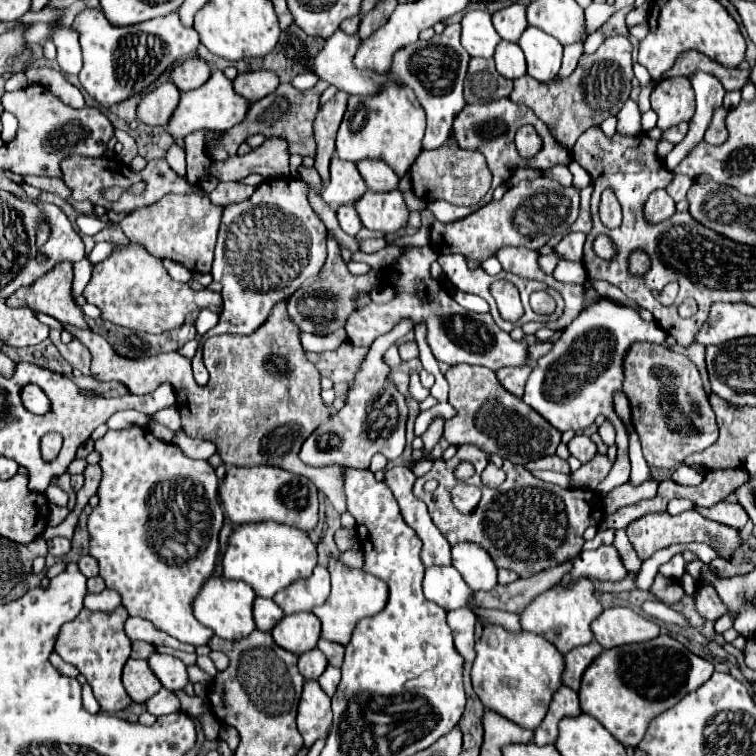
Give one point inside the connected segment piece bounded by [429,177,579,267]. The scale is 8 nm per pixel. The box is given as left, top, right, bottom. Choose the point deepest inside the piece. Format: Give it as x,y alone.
530,213

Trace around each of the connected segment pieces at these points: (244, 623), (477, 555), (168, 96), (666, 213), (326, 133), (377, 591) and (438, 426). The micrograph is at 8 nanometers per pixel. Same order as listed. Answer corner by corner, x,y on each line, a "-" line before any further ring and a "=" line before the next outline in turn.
213,575
203,583
203,589
193,599
191,607
193,607
193,613
195,613
197,621
201,621
205,627
213,629
213,633
217,637
227,639
227,641
237,641
237,639
247,637
255,629
253,611
251,611
253,601
255,601
255,591
247,583
231,581
231,579
=
469,541
453,545
451,565
461,573
473,591
489,591
497,585
497,567
481,545
=
167,81
157,85
153,91
145,93
137,105
137,117
145,125
161,125
167,127
169,117
173,115
177,103
179,103
179,89
=
657,189
649,195
645,203
645,219
651,223
659,223
669,219
675,213
675,201
667,195
665,189
=
337,91
335,97
331,97
317,113
315,117
315,141
317,141
317,151
315,151
315,169
321,175
321,183
327,185
329,181
329,161
335,153
335,133
341,125
343,113
347,109
347,99
349,95
343,91
=
337,557
329,559
329,575
331,575
331,595
321,607
315,607
313,613
321,619
321,639
335,641
347,645
351,639
351,631
361,617
371,617
379,613
387,605
387,583
365,573
363,569
351,569
343,565
=
435,417
435,419
431,421
431,425
427,427
427,431
421,435
421,439
425,441
425,449
427,449
427,451
431,451
431,449
439,443
439,439
441,439
441,435
443,435
443,423
445,423
443,417

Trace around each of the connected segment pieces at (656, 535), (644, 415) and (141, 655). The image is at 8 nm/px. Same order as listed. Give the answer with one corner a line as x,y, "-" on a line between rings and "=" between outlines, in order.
667,511
663,513
647,513
639,519
635,519
633,523
629,523
627,527
627,537
637,553
639,559
649,559
655,551
669,547
669,545
677,545
677,543
693,543
693,541
701,541
711,545
715,551
719,551
721,557
731,557
731,553
735,553
735,549
741,545
741,537
739,531
715,521
705,519
703,515
699,515
697,511
685,511
681,515
669,515
=
633,345
625,357
625,393
649,467
671,469
683,463
687,455
701,453
717,441
715,413
703,391
697,367
685,355
677,355
663,345
=
135,641
135,643
133,643
133,649
131,649
131,657
133,657
133,659
147,659
153,651
155,651
153,645
149,645
149,643
141,643
141,641

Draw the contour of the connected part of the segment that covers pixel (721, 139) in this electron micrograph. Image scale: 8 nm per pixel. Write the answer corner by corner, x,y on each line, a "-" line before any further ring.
723,105
713,111
713,119
711,119
711,123
705,131
705,141
707,143
720,146
727,141
729,133
727,133
727,127
725,127
725,117
727,117
727,109

